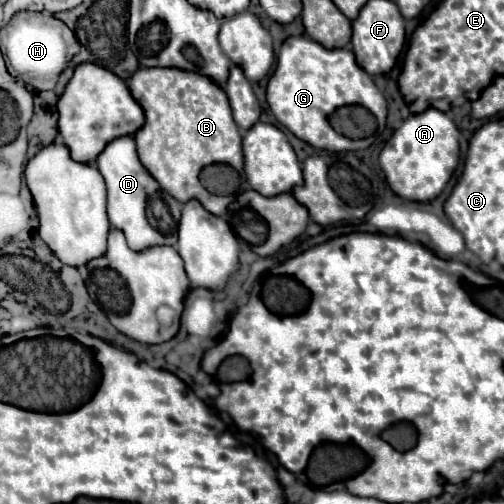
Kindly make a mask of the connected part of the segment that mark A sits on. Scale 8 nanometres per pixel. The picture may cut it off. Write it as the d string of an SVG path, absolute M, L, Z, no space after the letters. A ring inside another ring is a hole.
M428 108L404 120L404 124L392 134L380 152L380 166L390 188L404 200L428 202L436 198L444 190L458 164L458 136L460 132L456 124L436 108Z

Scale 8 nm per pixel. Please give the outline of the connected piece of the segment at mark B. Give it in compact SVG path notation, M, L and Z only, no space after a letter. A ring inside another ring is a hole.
M140 68L128 78L128 88L146 112L144 126L134 134L144 168L178 202L196 198L208 212L224 214L235 196L210 194L200 184L198 174L206 164L216 162L230 164L232 168L242 166L242 138L232 120L226 92L204 74L176 68Z

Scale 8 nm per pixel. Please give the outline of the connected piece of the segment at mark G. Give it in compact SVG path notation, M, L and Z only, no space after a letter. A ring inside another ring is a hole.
M290 36L284 40L278 52L276 70L268 80L266 98L276 120L282 126L286 126L296 138L312 144L314 148L330 152L355 152L361 148L366 149L376 140L374 137L366 138L376 132L376 120L381 132L386 127L387 102L378 92L372 78L356 64L352 50L350 48L328 50L308 36ZM348 104L360 104L360 106L348 106ZM344 136L364 138L364 141L351 140Z

